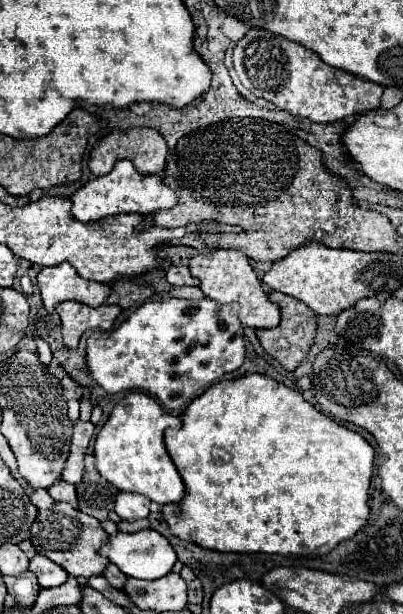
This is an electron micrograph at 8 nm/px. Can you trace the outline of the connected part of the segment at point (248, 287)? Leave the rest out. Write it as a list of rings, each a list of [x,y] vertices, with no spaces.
[[[214,250],[210,254],[196,254],[190,258],[188,268],[194,278],[200,280],[200,290],[206,298],[216,300],[220,304],[236,302],[240,306],[238,318],[244,326],[250,328],[274,328],[280,322],[280,308],[268,300],[264,294],[260,280],[250,266],[250,260],[238,250]]]

